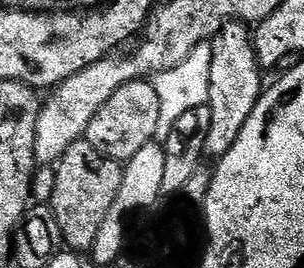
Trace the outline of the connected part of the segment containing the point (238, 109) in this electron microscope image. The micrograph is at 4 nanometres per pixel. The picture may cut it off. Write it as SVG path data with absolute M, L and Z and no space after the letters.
M242 21L226 23L215 38L210 40L213 53L213 65L209 69L209 101L211 109L209 137L205 137L204 156L208 160L218 161L223 158L237 137L241 137L241 129L245 129L245 121L249 121L249 113L257 105L260 95L265 90L265 82L259 74L259 58L255 52L253 31L248 24Z

